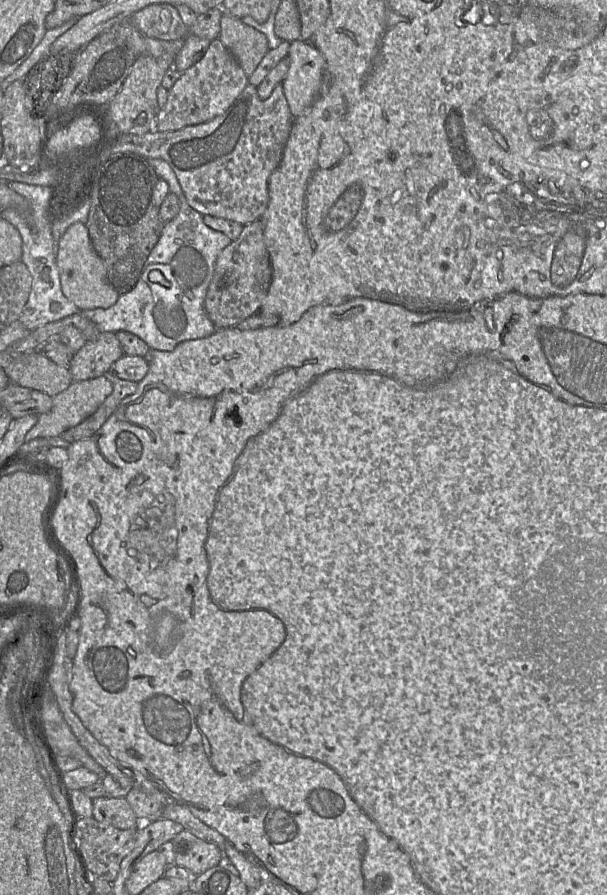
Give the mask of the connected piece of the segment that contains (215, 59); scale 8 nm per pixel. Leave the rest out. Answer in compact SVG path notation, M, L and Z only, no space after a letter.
M219 38L211 40L208 49L200 60L180 73L179 78L168 92L166 104L160 108L156 117L156 131L169 132L186 126L197 125L222 115L237 99L248 84L248 77L230 51Z

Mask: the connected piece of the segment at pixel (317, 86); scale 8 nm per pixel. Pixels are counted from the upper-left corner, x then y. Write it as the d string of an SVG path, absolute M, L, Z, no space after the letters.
M309 42L290 43L289 69L282 81L284 94L294 117L303 115L317 99L326 80L326 61L322 53Z

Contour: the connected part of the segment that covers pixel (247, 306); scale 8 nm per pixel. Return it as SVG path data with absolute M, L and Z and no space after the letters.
M261 220L243 225L240 236L218 255L204 308L217 329L233 328L256 315L266 298L272 279L272 268Z

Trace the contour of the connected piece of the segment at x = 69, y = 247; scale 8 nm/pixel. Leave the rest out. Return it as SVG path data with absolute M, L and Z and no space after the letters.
M76 222L69 226L57 245L56 262L64 296L80 310L108 309L113 306L120 294L107 279L105 264L92 246L86 224Z

